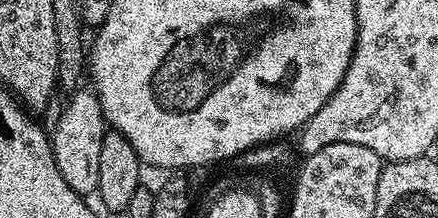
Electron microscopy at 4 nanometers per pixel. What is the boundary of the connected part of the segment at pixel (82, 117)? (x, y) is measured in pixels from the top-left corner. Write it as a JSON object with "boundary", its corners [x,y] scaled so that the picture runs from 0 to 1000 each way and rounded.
{"boundary":[[[185,408],[162,440],[164,454],[146,491],[146,514],[128,546],[128,587],[119,601],[119,693],[114,720],[132,757],[132,794],[178,890],[201,904],[212,890],[224,849],[224,739],[233,720],[233,628],[242,596],[237,523],[228,495],[228,450],[219,440],[217,413]]]}

